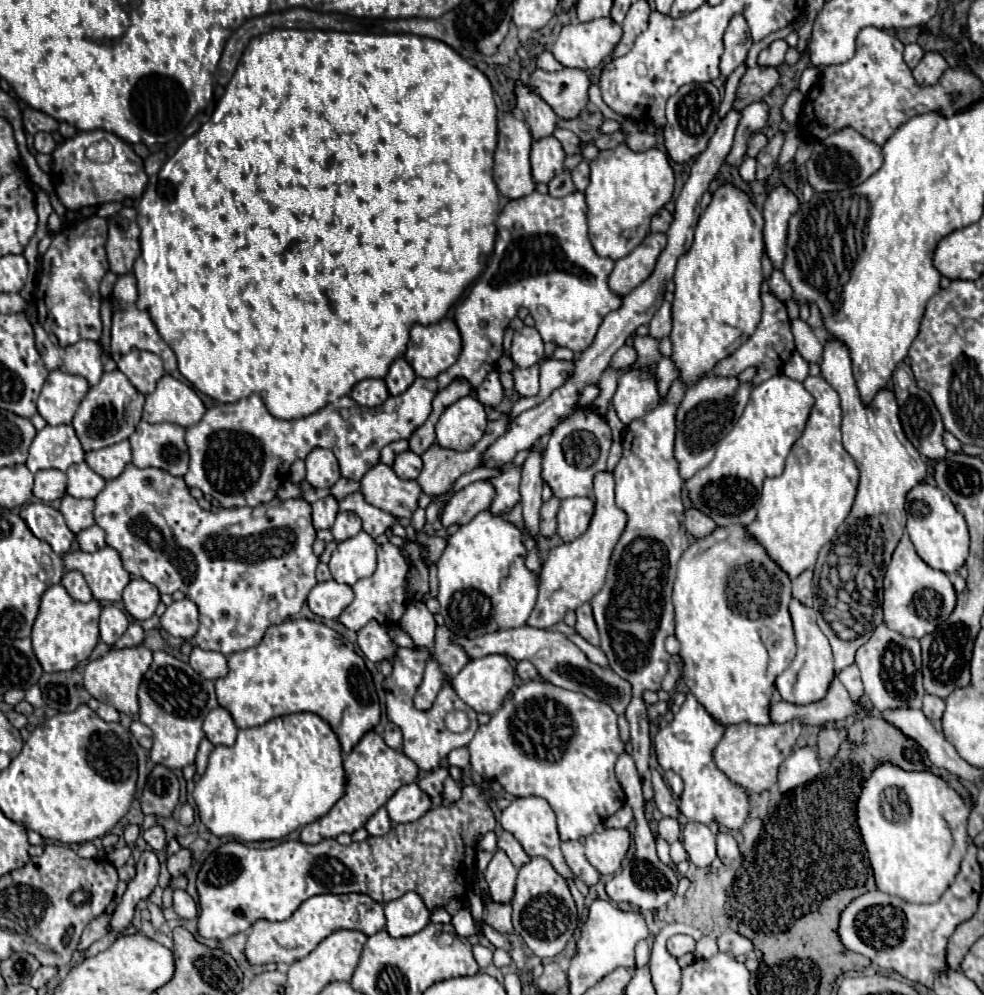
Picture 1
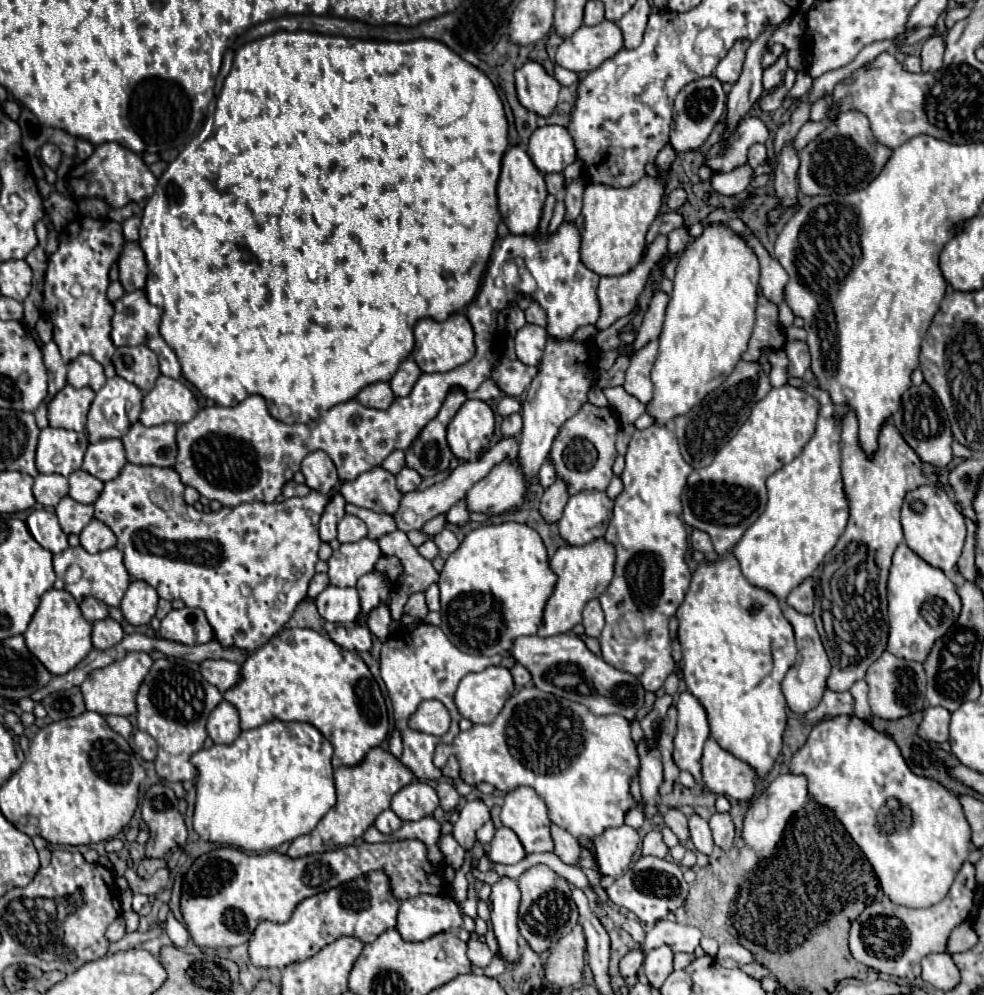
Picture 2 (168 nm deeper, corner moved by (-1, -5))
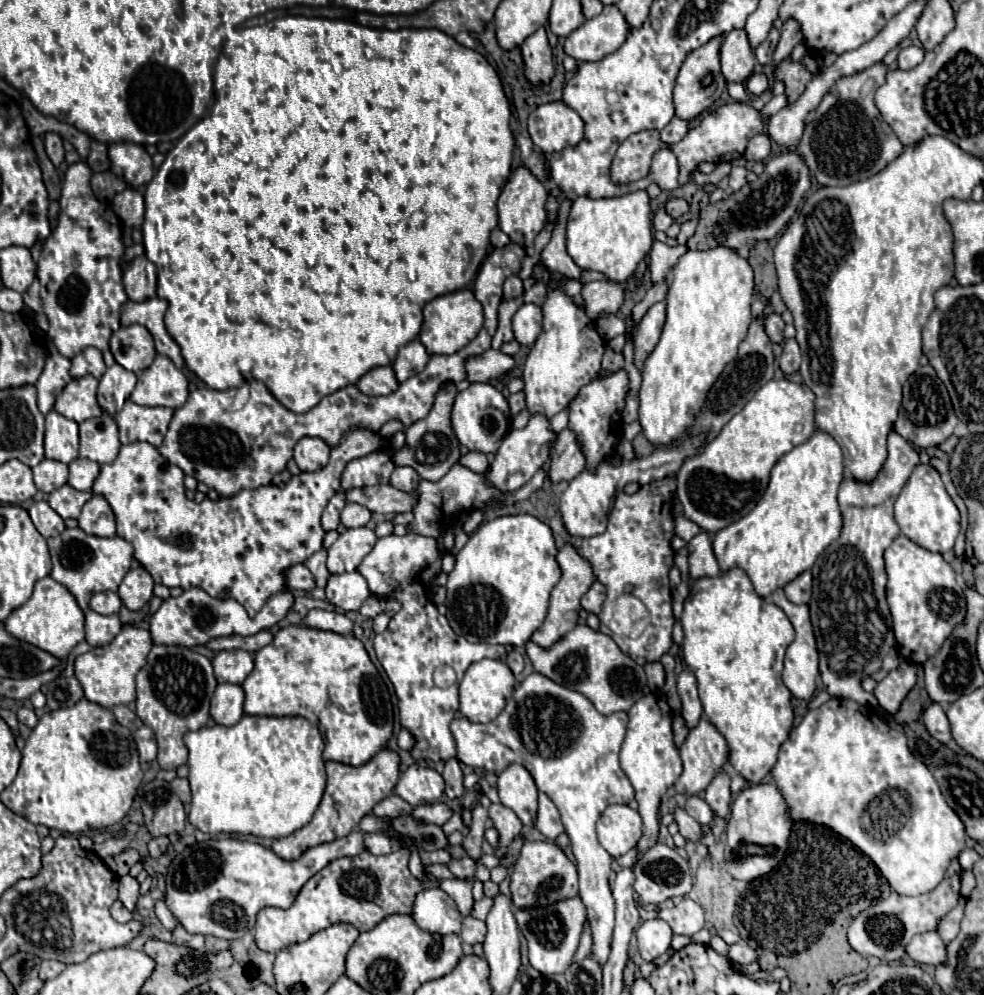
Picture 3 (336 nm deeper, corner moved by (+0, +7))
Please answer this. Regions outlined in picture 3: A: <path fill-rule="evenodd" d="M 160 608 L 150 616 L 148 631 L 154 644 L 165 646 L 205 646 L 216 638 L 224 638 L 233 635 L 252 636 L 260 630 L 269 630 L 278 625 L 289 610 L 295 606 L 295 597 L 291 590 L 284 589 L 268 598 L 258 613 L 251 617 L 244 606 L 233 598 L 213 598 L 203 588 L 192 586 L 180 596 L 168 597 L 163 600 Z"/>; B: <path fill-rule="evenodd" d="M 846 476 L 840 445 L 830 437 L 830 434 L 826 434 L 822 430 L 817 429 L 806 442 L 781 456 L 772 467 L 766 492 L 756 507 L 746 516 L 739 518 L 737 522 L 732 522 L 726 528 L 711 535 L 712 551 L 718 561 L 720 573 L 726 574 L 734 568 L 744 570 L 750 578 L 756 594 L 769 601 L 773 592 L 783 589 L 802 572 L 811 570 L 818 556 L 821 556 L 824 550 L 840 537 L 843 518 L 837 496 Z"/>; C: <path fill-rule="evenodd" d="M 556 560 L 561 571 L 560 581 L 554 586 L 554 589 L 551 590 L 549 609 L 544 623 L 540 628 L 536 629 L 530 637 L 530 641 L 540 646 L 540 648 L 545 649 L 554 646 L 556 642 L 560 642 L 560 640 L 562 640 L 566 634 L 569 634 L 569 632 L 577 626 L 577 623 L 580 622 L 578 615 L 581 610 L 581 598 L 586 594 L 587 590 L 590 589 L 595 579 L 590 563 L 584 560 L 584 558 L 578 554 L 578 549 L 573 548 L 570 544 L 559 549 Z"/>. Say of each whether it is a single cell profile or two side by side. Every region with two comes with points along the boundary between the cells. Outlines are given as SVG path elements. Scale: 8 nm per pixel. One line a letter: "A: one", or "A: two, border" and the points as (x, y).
A: one
B: one
C: one

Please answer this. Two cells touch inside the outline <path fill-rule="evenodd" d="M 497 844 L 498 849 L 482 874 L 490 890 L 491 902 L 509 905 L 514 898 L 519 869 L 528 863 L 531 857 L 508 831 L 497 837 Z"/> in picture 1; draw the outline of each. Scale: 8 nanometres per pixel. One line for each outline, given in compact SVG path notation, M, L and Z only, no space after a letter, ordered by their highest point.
M504 831L502 835L497 837L497 844L497 850L504 851L508 859L512 861L512 864L518 870L531 859L526 850L520 845L520 842L508 831Z
M496 850L483 877L489 887L491 902L500 905L509 905L514 898L515 887L519 870L514 867L502 850Z

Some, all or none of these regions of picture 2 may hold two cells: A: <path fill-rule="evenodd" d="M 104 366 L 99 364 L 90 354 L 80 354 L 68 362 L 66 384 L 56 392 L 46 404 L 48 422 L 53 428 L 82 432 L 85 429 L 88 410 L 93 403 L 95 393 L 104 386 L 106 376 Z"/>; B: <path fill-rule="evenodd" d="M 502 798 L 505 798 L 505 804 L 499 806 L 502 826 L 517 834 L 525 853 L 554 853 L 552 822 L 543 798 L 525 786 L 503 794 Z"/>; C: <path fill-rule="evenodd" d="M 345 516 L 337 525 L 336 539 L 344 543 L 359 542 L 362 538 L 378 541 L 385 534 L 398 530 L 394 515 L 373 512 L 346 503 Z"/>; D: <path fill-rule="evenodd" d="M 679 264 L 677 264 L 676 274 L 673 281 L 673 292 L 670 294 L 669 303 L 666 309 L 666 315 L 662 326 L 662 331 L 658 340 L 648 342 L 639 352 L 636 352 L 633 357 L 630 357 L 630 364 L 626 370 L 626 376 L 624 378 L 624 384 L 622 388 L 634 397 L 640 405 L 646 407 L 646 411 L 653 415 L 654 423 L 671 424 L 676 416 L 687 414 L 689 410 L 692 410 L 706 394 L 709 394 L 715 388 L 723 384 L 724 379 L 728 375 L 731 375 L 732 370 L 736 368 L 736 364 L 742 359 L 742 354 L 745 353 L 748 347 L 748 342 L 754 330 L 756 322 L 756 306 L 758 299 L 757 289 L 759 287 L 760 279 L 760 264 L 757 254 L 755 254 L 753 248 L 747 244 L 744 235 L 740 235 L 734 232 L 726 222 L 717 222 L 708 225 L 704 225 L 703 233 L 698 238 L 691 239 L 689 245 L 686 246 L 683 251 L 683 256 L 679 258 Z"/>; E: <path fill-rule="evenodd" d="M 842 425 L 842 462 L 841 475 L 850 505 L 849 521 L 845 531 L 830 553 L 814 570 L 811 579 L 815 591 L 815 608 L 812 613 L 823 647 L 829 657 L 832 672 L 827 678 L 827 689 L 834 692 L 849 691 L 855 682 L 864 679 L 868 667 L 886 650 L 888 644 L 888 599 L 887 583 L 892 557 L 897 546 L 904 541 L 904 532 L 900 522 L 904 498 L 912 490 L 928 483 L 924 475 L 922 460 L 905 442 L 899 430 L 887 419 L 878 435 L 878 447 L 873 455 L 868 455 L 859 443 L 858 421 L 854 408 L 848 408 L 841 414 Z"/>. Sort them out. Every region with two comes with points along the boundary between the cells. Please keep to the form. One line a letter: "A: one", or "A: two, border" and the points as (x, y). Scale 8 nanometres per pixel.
A: two, border (66, 383), (70, 383), (75, 387), (88, 386), (95, 392)
B: one
C: two, border (346, 513), (356, 515), (366, 525), (367, 536)
D: two, border (658, 340), (658, 354), (650, 370), (653, 396), (645, 406)
E: one

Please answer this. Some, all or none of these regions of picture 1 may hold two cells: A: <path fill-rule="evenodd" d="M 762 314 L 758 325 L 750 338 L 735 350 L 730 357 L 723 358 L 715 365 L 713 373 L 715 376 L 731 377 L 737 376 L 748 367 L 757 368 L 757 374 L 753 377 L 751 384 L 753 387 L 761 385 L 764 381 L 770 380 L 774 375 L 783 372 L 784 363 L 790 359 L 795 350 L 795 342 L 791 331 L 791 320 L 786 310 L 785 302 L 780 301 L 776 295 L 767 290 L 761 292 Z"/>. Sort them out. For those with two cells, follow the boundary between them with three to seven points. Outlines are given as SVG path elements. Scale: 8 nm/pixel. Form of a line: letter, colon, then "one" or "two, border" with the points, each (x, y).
A: one

